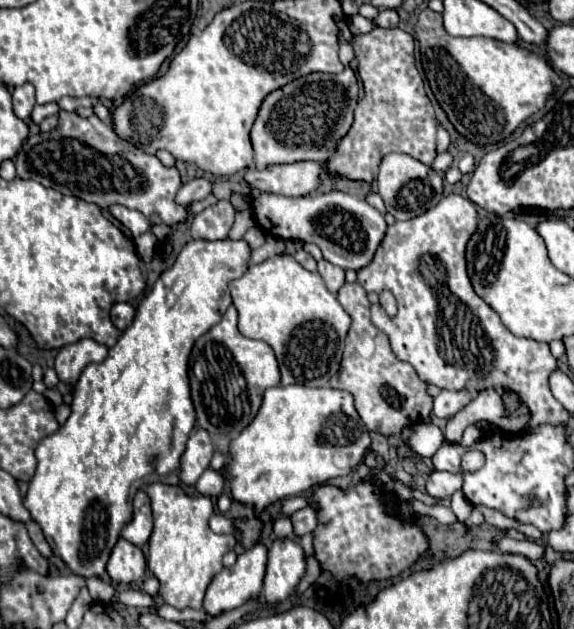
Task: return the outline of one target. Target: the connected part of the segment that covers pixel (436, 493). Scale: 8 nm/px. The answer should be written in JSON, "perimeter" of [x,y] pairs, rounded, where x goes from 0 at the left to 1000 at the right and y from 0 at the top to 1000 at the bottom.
{"perimeter":[[[758,747],[744,760],[740,782],[758,795],[775,795],[775,792],[786,792],[796,779],[803,779],[803,769],[807,769],[807,760],[800,754],[782,754],[782,750],[761,750]]]}

